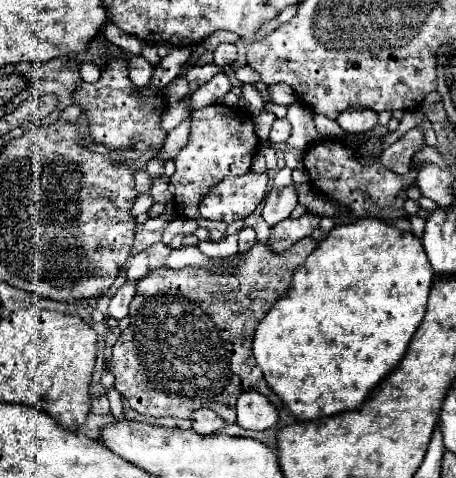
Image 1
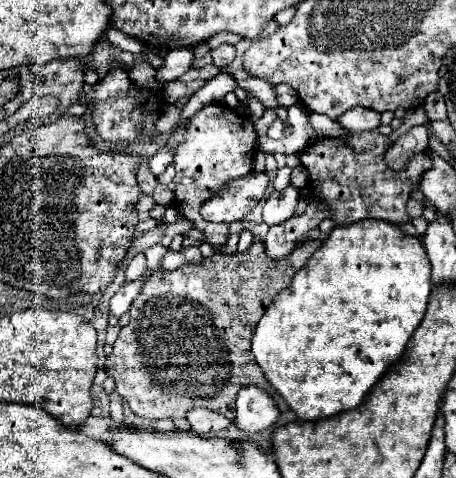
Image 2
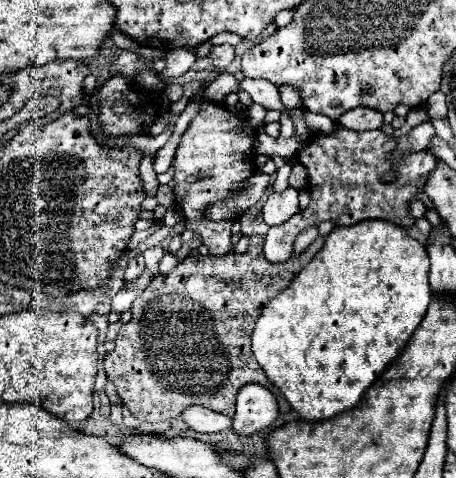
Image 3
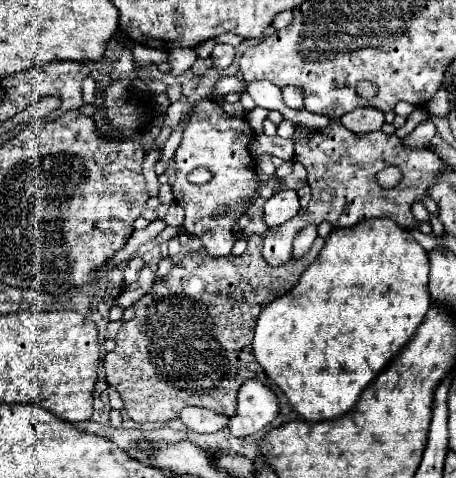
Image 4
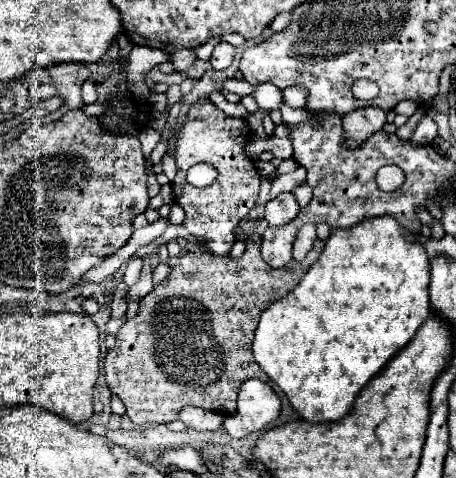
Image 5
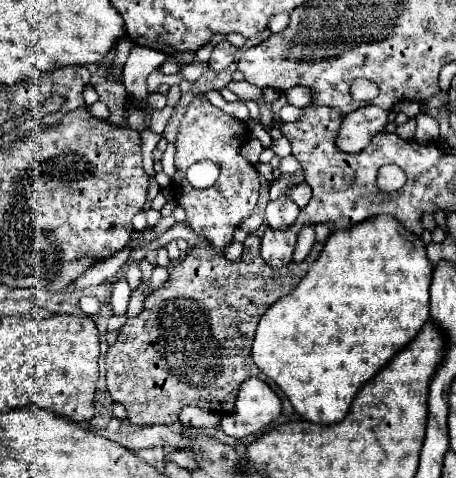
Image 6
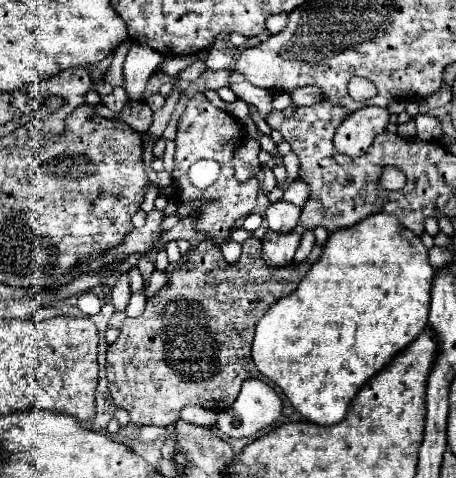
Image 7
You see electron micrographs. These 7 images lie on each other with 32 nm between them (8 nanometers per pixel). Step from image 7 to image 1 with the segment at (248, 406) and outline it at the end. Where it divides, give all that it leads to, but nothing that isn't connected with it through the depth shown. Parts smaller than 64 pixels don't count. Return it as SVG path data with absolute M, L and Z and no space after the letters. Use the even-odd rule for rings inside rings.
M248 390L242 392L238 402L238 424L244 430L266 430L278 424L278 410L262 394Z

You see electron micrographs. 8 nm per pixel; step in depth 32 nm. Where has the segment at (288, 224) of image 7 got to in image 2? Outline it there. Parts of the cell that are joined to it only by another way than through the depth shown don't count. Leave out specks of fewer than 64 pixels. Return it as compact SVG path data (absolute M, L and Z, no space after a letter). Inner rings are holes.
M288 186L284 190L274 190L266 202L264 202L264 222L268 226L274 226L274 224L280 224L288 218L292 218L294 214L294 208L298 204L298 190L294 186Z

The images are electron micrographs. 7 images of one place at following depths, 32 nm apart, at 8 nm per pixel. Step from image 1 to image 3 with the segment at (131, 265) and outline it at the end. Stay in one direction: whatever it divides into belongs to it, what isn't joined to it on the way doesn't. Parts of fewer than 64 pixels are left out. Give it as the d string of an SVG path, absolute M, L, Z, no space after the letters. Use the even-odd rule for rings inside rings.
M136 254L130 262L128 262L128 268L126 268L126 280L130 282L130 280L136 280L142 272L144 272L144 268L146 268L146 264L144 264L144 256L142 254Z

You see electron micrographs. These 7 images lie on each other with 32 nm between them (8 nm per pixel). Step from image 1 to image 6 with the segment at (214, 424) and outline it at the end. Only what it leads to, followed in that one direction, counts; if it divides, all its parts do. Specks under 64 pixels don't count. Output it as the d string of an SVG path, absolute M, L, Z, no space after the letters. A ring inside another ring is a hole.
M186 406L182 412L180 412L180 422L184 426L190 426L190 428L196 428L196 430L214 430L218 428L220 424L220 416L216 412L208 412L208 410L202 410L198 406Z

